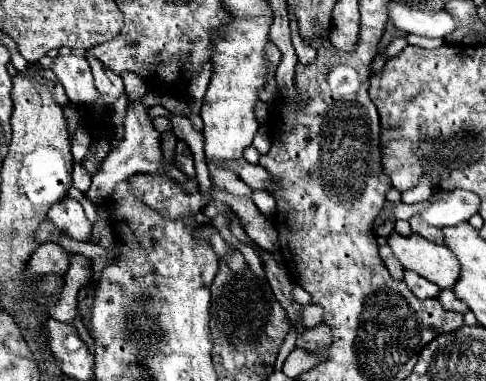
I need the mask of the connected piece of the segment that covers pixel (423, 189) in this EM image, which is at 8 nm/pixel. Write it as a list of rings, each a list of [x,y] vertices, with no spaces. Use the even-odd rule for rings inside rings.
[[[423,176],[423,178],[421,178],[421,184],[409,188],[409,192],[403,192],[403,194],[401,194],[401,200],[403,200],[405,204],[425,202],[425,200],[431,198],[433,190],[435,190],[435,188],[433,188],[433,182],[431,182],[427,176]]]

